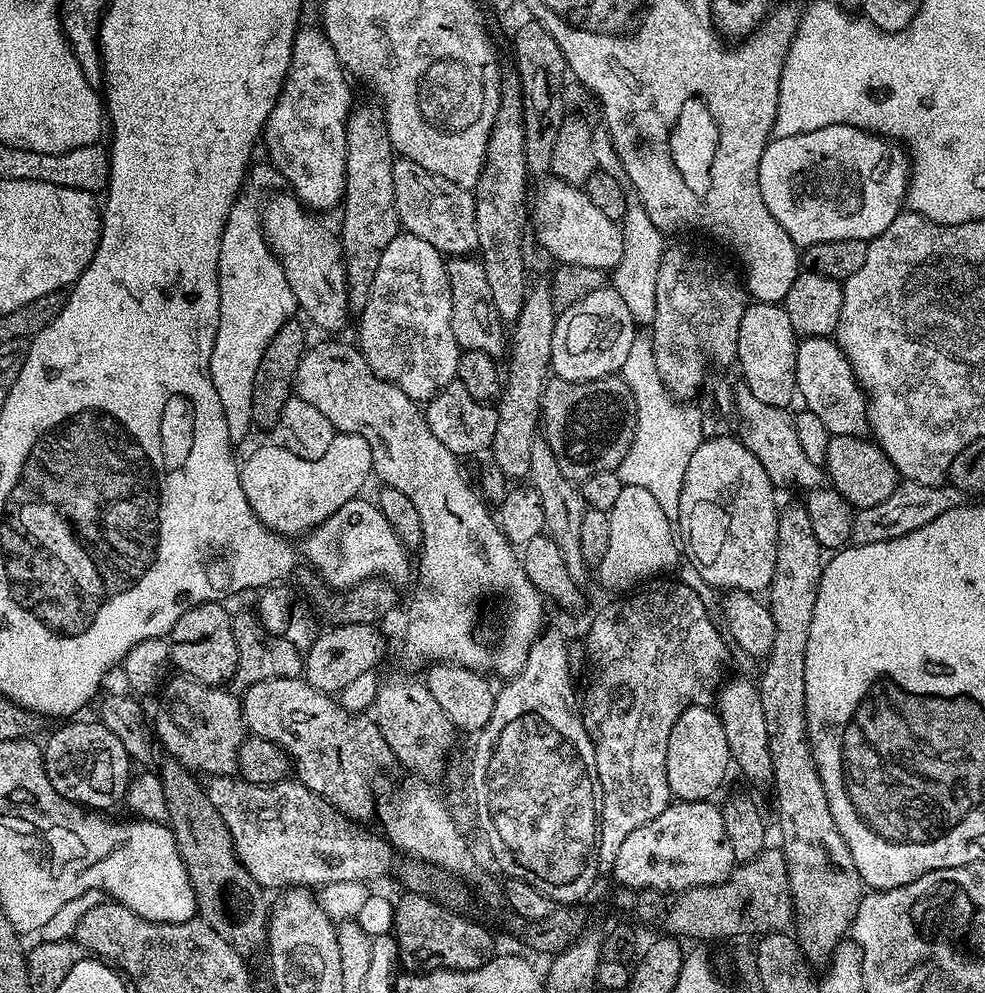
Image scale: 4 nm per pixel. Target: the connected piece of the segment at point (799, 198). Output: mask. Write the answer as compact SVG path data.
M845 124L822 126L822 130L810 130L806 134L794 134L790 138L773 138L768 141L768 145L764 148L762 162L758 166L758 186L762 190L762 202L766 202L766 210L770 210L770 214L774 214L778 226L782 226L782 230L786 230L786 234L790 234L790 238L801 249L808 248L814 242L830 242L838 238L850 238L853 236L854 232L852 228L848 228L847 218L836 213L836 187L843 180L868 180L864 184L864 232L862 231L862 236L863 239L869 241L878 234L882 234L882 230L886 230L886 226L890 226L890 222L894 222L894 218L905 207L909 179L910 157L899 143L893 142L875 132L865 132L863 128L855 128Z

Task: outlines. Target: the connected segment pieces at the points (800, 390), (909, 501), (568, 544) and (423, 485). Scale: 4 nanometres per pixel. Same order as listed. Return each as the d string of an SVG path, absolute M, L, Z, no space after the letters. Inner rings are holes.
M810 336L797 343L796 390L799 399L804 399L803 407L822 418L822 426L826 426L829 434L863 437L869 431L868 397L835 339Z
M901 481L888 496L887 500L871 508L859 509L854 514L854 528L851 530L852 544L869 545L875 542L890 541L902 537L903 534L912 533L919 526L926 526L934 518L944 514L947 510L958 507L965 501L965 493L960 488L945 482L934 486L925 486L912 481Z
M543 438L534 442L530 453L530 470L527 479L534 490L538 490L538 498L542 498L542 514L547 535L551 536L561 550L565 559L566 570L579 586L588 580L589 561L582 554L582 518L586 511L581 489L566 474L562 474L562 466L558 466L558 458L554 458L554 450Z
M355 343L352 344L320 344L317 348L309 347L304 355L300 358L300 365L296 371L296 382L294 385L295 395L302 398L302 402L310 402L310 406L315 406L320 413L326 414L326 418L330 418L333 428L337 433L349 432L350 434L359 434L362 438L366 438L366 442L370 442L370 454L372 455L372 470L378 477L384 479L383 483L389 488L397 488L402 490L402 494L406 494L406 498L410 498L410 502L414 502L414 506L418 510L418 518L422 522L422 534L424 535L424 543L422 551L418 556L418 576L420 572L420 589L416 592L416 624L417 628L408 636L408 656L414 663L423 665L425 662L447 662L449 664L461 664L467 668L477 670L488 670L484 668L493 668L498 675L503 678L511 678L519 674L522 666L526 662L526 658L530 654L533 644L539 638L544 624L544 604L546 605L545 597L540 591L531 584L530 578L527 577L526 570L521 564L521 557L518 555L517 549L511 544L506 537L504 531L501 530L497 517L480 501L480 496L474 489L468 485L466 477L460 473L461 461L450 450L446 450L446 446L442 446L442 442L438 442L438 438L434 438L434 433L430 431L430 426L426 422L421 405L417 401L412 400L406 394L402 394L402 390L398 390L398 386L394 386L390 382L386 382L381 376L375 376L372 373L372 368L366 362L363 352ZM483 592L508 592L508 613L504 616L504 633L500 636L500 641L493 646L492 652L484 644L479 644L476 641L476 608L472 605L472 600L479 598Z

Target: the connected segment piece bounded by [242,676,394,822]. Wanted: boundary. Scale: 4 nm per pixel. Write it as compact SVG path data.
M300 676L270 678L266 682L258 682L243 689L242 707L247 731L251 735L274 742L283 752L287 752L295 779L299 783L305 784L314 795L328 801L336 811L343 812L349 821L373 819L372 775L379 768L393 763L394 757L390 746L386 746L386 738L382 738L382 730L371 715L346 711L339 699L333 698L327 692L320 692Z

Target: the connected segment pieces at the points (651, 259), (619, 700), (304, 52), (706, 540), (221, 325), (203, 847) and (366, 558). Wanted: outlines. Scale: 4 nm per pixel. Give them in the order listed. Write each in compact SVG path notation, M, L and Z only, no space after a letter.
M635 198L629 199L628 209L622 221L622 231L624 233L624 256L611 273L610 284L616 289L618 298L626 302L630 310L630 318L634 318L637 326L650 326L658 310L658 266L664 257L665 237L652 225L646 210Z
M664 578L659 582L649 583L647 586L633 591L631 594L624 594L619 598L613 599L616 601L613 604L606 605L593 618L592 625L588 628L586 647L590 653L591 663L596 663L596 681L588 688L588 697L584 700L584 708L582 704L582 719L589 736L592 737L594 754L596 755L598 843L594 852L598 857L599 863L601 865L604 863L604 866L610 866L614 862L614 858L618 854L618 849L622 846L622 842L626 842L626 837L633 830L638 830L638 826L642 826L646 822L658 818L658 814L662 814L662 810L666 810L668 805L673 803L674 797L670 790L670 782L666 782L666 746L670 742L670 730L674 730L674 722L678 722L678 714L682 714L682 710L686 710L691 704L711 705L714 697L717 695L718 689L721 687L722 681L725 679L724 663L728 660L728 648L730 649L730 644L726 639L725 633L723 631L720 633L716 629L719 628L717 621L710 618L706 606L702 606L702 598L698 598L698 594L694 594L694 590L690 590L690 586L686 586L683 580L679 578L673 578L673 580L668 579L672 578Z
M301 27L294 38L294 50L290 70L284 79L278 102L264 123L263 147L268 147L267 159L280 173L283 181L289 184L297 200L309 209L332 208L344 199L346 186L346 126L348 113L354 107L352 88L348 85L349 73L341 64L334 46L324 36L319 27Z
M717 434L704 439L698 450L694 450L682 482L678 532L687 555L688 552L692 555L689 556L691 563L696 565L698 574L702 574L702 578L706 578L713 588L760 594L771 585L778 534L776 495L777 489L770 482L766 470L762 470L762 462L758 462L756 455L744 445L743 439L736 437L735 440L732 436Z
M241 194L237 196L234 206L228 215L228 221L224 227L222 234L222 246L220 247L220 317L218 318L218 334L214 338L214 354L210 354L210 362L208 369L210 370L210 378L214 382L214 390L218 390L218 402L222 402L222 410L226 414L226 426L228 433L232 439L233 445L240 446L240 443L248 436L248 431L253 431L252 422L252 395L254 394L254 374L258 374L258 362L262 362L262 354L266 354L266 346L270 346L270 342L274 338L274 334L278 334L278 330L287 320L293 319L297 315L298 305L294 298L294 290L290 290L290 282L286 282L286 274L284 267L281 266L279 258L272 253L268 240L264 237L264 225L262 223L262 204L256 201L254 197Z
M170 755L163 757L158 775L162 782L162 794L166 796L166 810L168 811L167 825L171 828L178 850L182 854L182 862L186 866L186 874L190 878L190 886L196 895L196 911L199 919L205 920L230 946L235 952L240 953L245 958L251 958L256 952L256 947L267 945L268 942L268 917L269 909L264 908L260 901L262 889L254 878L242 866L242 862L236 856L236 851L232 845L232 835L226 830L226 822L218 814L214 802L210 802L205 785L199 784L197 777Z
M357 498L346 502L330 518L322 521L318 527L311 529L303 537L304 556L312 563L319 579L333 590L347 590L363 580L383 578L393 586L413 575L414 560L410 557L409 549L394 534L390 522L376 507L371 499Z

